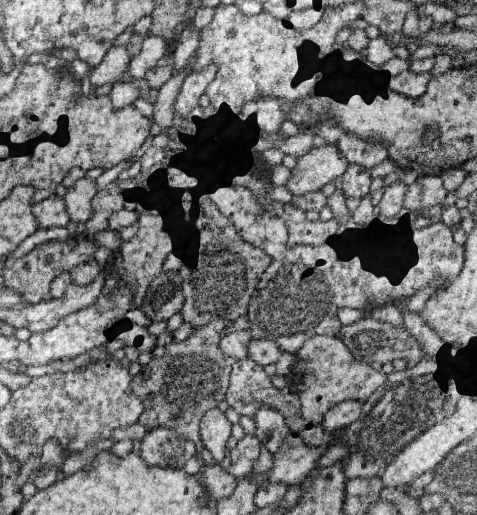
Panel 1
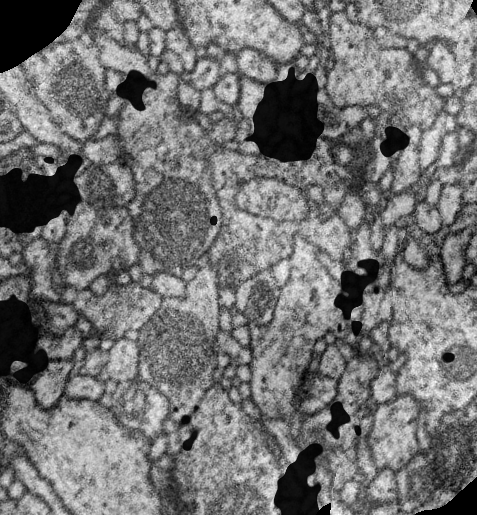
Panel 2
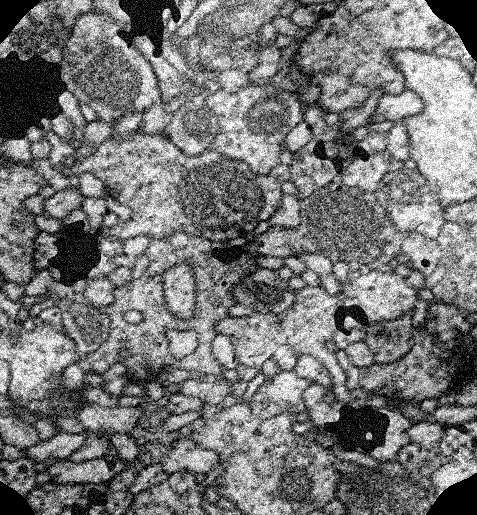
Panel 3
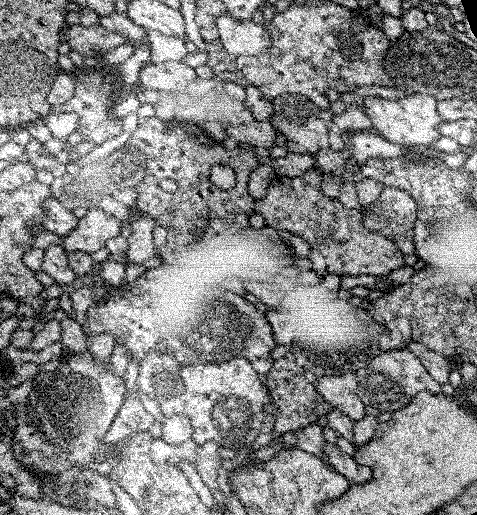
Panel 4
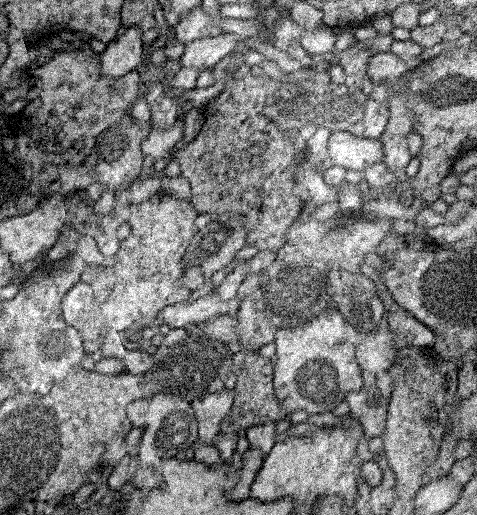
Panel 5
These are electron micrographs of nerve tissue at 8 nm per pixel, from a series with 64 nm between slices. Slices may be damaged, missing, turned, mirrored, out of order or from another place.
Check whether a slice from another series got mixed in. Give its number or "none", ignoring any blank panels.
none

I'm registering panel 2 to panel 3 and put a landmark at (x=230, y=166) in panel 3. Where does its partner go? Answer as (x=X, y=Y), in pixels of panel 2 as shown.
(x=140, y=226)

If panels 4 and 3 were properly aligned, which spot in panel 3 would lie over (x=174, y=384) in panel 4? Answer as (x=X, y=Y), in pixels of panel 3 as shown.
(x=203, y=129)

